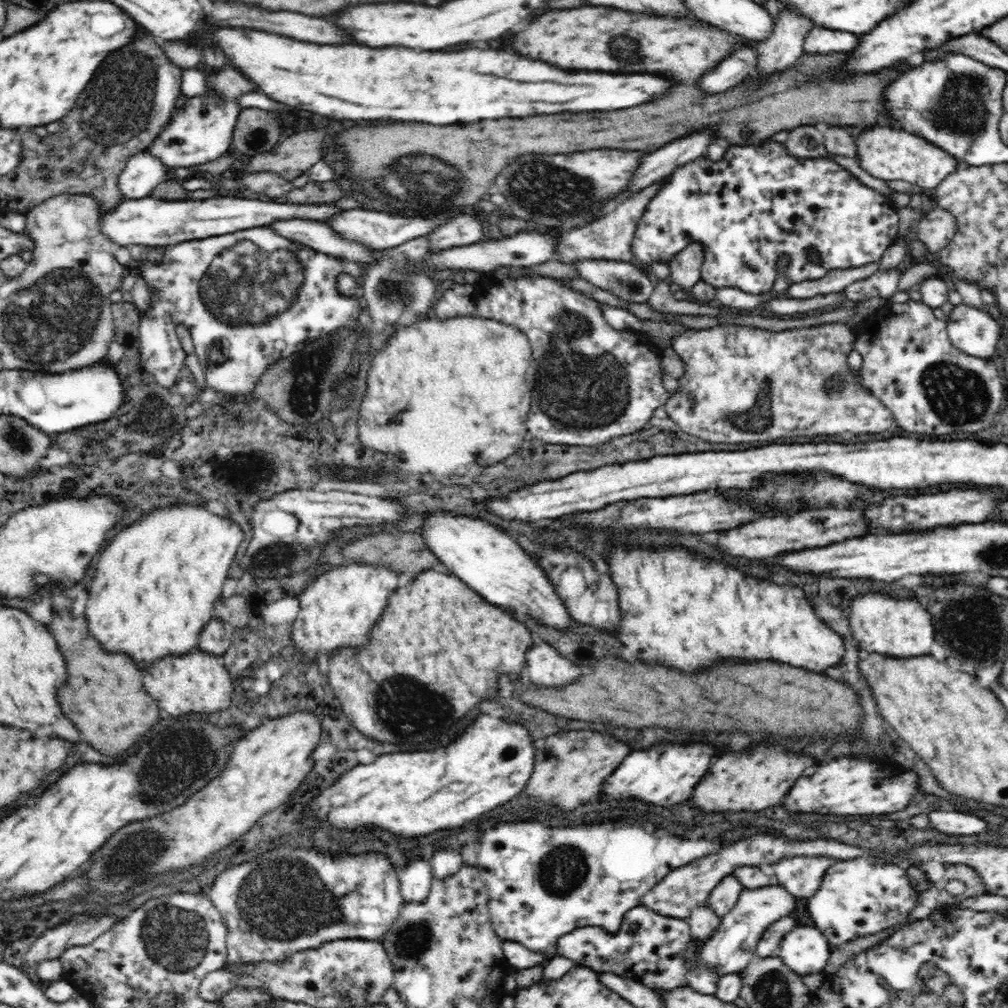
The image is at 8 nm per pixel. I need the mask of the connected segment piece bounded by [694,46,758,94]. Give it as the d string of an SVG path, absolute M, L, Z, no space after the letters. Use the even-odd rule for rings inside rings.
M750 46L740 47L722 58L716 68L702 74L694 84L708 94L720 94L749 78L755 73L756 64L756 49Z

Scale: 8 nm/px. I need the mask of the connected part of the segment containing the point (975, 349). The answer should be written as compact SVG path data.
M956 305L945 318L951 343L962 352L980 358L992 358L1004 328L996 320L972 305Z

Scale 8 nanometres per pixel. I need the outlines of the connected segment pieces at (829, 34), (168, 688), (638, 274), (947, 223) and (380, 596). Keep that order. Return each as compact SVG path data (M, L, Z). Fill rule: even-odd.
M815 25L807 35L804 50L812 54L828 54L828 52L848 52L858 46L858 35L840 30L826 30Z
M200 650L158 659L148 670L144 670L144 676L146 690L154 696L160 710L172 716L190 712L210 714L224 710L230 704L234 690L231 675L219 656Z
M584 259L574 261L578 276L627 302L646 303L653 291L648 274L626 261Z
M937 207L922 214L920 220L914 223L914 231L923 242L928 252L938 252L944 248L958 230L958 223L950 211Z
M348 561L339 566L333 566L329 571L319 571L316 580L308 585L299 595L300 610L296 620L291 625L291 646L302 650L304 658L314 658L316 654L333 655L333 651L342 647L362 648L368 642L370 629L380 618L385 609L386 600L398 586L399 573L392 569L373 564L352 563Z

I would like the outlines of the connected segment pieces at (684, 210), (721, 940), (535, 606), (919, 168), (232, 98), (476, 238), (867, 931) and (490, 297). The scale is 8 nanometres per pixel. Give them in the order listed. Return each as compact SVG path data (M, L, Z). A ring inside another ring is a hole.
M768 138L764 141L758 141L751 145L731 145L727 148L725 155L719 161L712 161L706 155L699 156L679 166L666 178L664 186L650 199L646 205L645 211L641 214L638 226L634 231L634 238L632 239L631 251L633 258L643 262L643 264L652 264L652 262L659 262L660 264L668 264L678 252L684 250L690 243L700 243L704 250L704 260L701 266L701 279L712 286L718 288L739 288L744 292L750 294L764 294L770 292L776 276L778 276L778 269L776 263L779 256L783 254L789 258L789 265L785 268L785 277L789 283L804 282L804 280L818 280L826 276L828 271L834 269L842 270L845 268L858 268L865 264L870 264L880 261L882 254L886 249L898 240L898 210L894 203L884 195L880 195L878 191L864 185L850 171L844 169L840 164L836 163L827 157L819 158L798 158L790 155L784 143L772 141ZM810 248L815 248L821 256L821 262L812 263L806 257L806 252Z
M774 883L770 886L765 886L765 888L758 889L743 889L743 892L738 898L738 902L731 912L726 913L721 916L720 924L718 925L717 932L714 932L714 936L706 942L706 944L700 944L697 946L695 942L691 942L689 948L686 948L683 954L683 961L685 966L690 969L690 966L710 966L715 968L717 974L720 977L724 974L734 974L734 972L743 972L743 970L750 964L750 961L754 960L756 957L756 950L758 942L762 939L762 936L766 933L768 928L771 928L774 922L778 922L784 916L790 916L796 912L796 898L789 894L782 886Z
M444 510L432 512L424 518L421 537L426 546L448 568L450 574L456 575L472 590L483 596L490 604L498 605L512 613L525 612L540 620L540 622L556 629L566 628L575 620L568 614L565 604L555 591L555 586L549 581L541 566L528 555L516 540L512 540L506 532L498 530L490 522L474 516L456 515Z
M874 128L870 132L862 132L856 140L856 150L859 166L870 176L883 181L910 182L929 191L935 189L942 180L946 179L946 176L953 173L958 162L953 155L935 144L892 128Z
M230 62L221 68L221 71L210 71L209 74L206 74L205 79L209 92L213 93L187 99L181 107L176 109L173 120L147 148L148 152L160 159L167 168L198 166L231 153L234 126L236 126L238 114L242 110L242 106L236 101L236 98L240 94L259 91L256 84L244 77L242 71L238 71L238 67L234 67Z
M462 213L424 237L430 243L430 253L442 252L452 247L480 242L484 238L484 224L480 218Z
M860 856L852 861L834 862L828 870L815 896L808 902L808 913L814 927L828 940L831 950L836 950L852 940L864 936L880 934L894 925L906 922L910 910L918 904L919 892L910 883L906 868L898 865L886 865L874 856Z
M540 276L504 279L502 282L494 284L486 292L478 293L476 308L473 314L476 314L478 317L492 319L516 327L527 336L527 339L531 344L532 360L527 372L526 385L529 385L530 393L532 394L532 408L530 408L530 410L534 410L534 412L528 414L528 422L526 422L526 424L528 424L532 436L538 440L542 440L542 442L546 442L546 444L598 446L598 444L608 442L608 440L612 440L612 438L632 434L632 432L636 432L638 428L642 428L642 426L652 418L652 413L655 412L658 407L664 406L664 403L670 398L671 393L666 391L665 385L662 383L662 377L666 371L662 367L662 352L658 347L648 338L645 338L643 334L629 329L616 330L615 328L612 328L604 318L602 307L600 307L598 301L586 297L581 291L566 287L566 285L560 283L558 279Z

